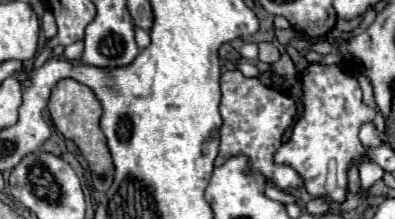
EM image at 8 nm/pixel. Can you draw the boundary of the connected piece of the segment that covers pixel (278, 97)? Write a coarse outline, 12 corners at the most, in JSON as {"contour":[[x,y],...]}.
{"contour":[[231,69],[221,75],[221,161],[245,155],[279,189],[303,179],[273,155],[295,101]]}

